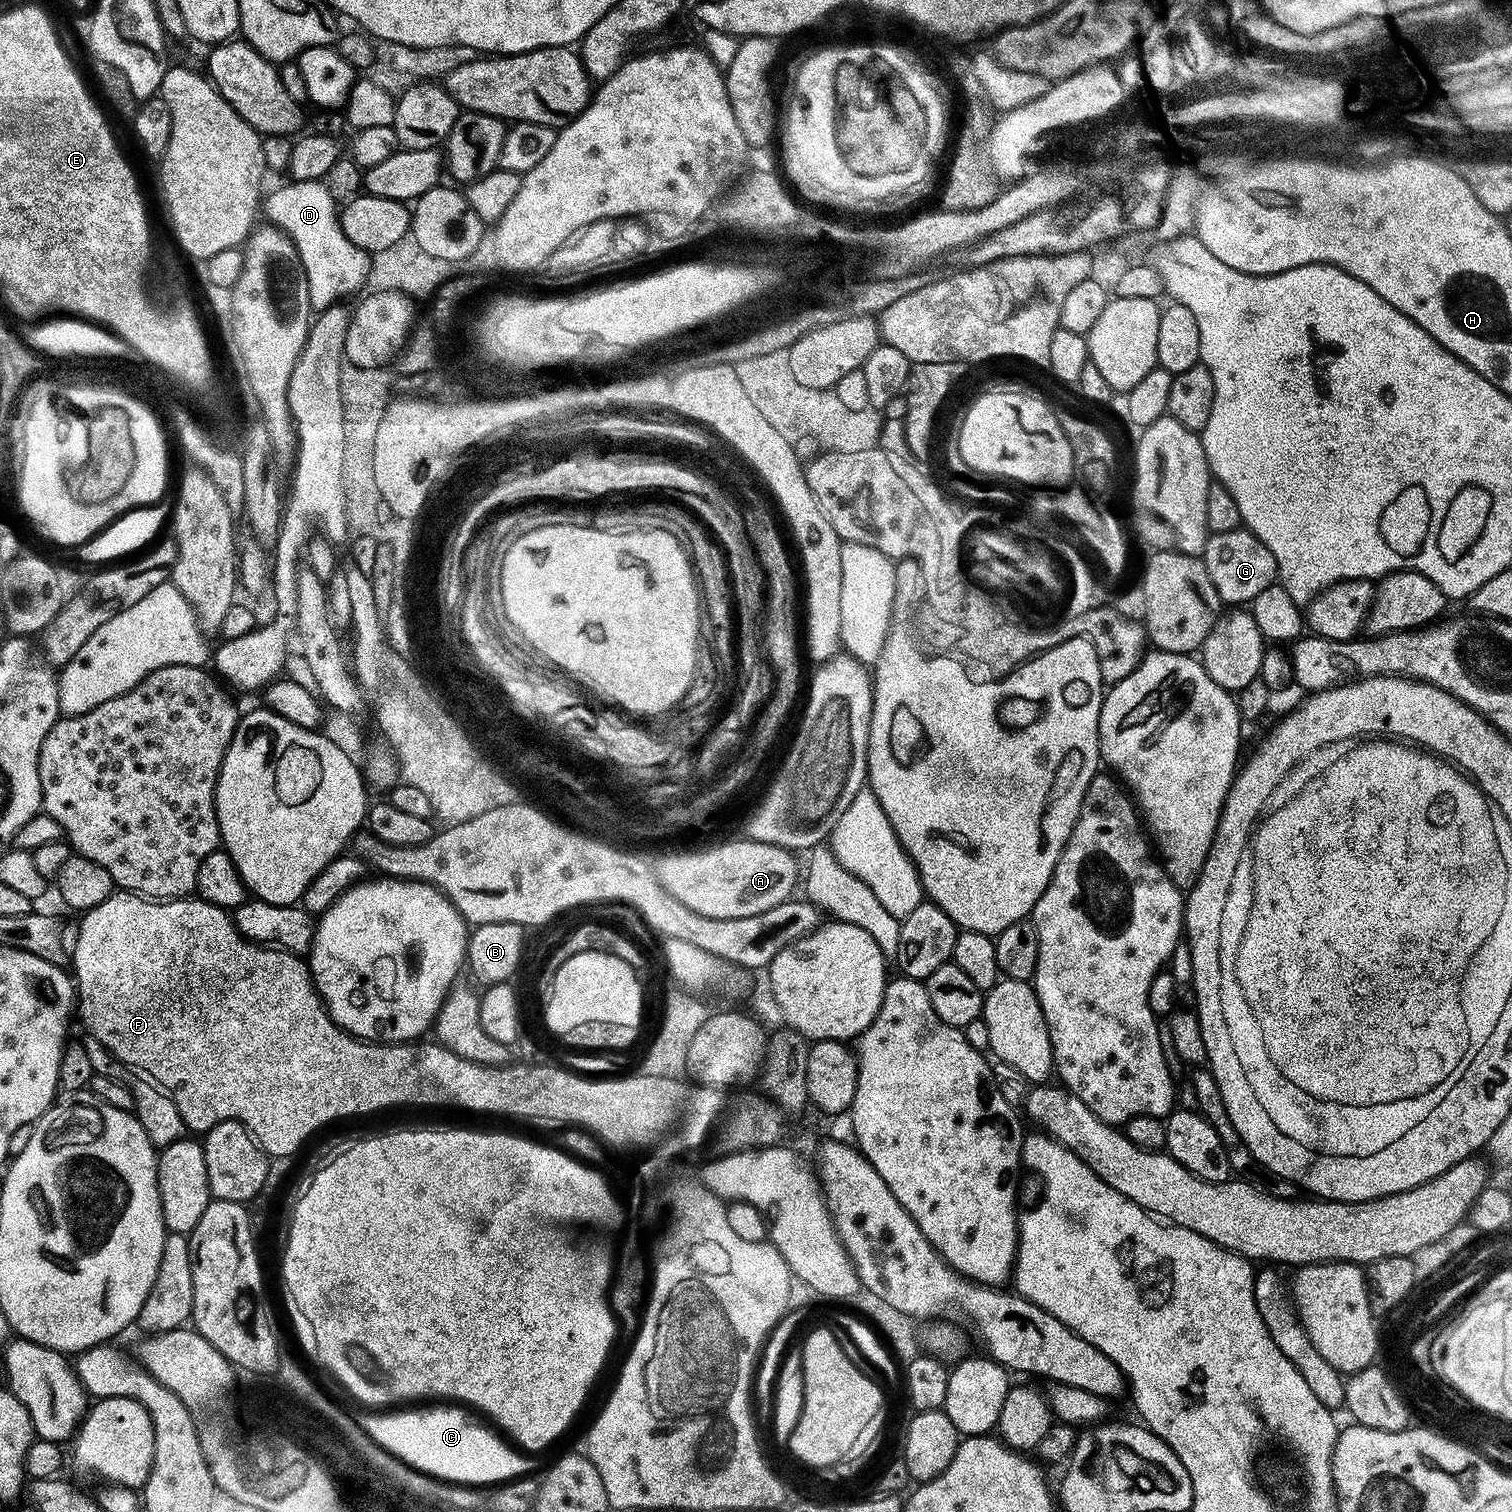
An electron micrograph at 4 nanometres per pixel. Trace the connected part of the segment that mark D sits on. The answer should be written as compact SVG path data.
M291 181L274 191L264 202L269 220L282 229L299 253L308 283L309 307L321 312L342 297L364 288L368 281L370 254L346 238L339 222L337 202L323 181Z

